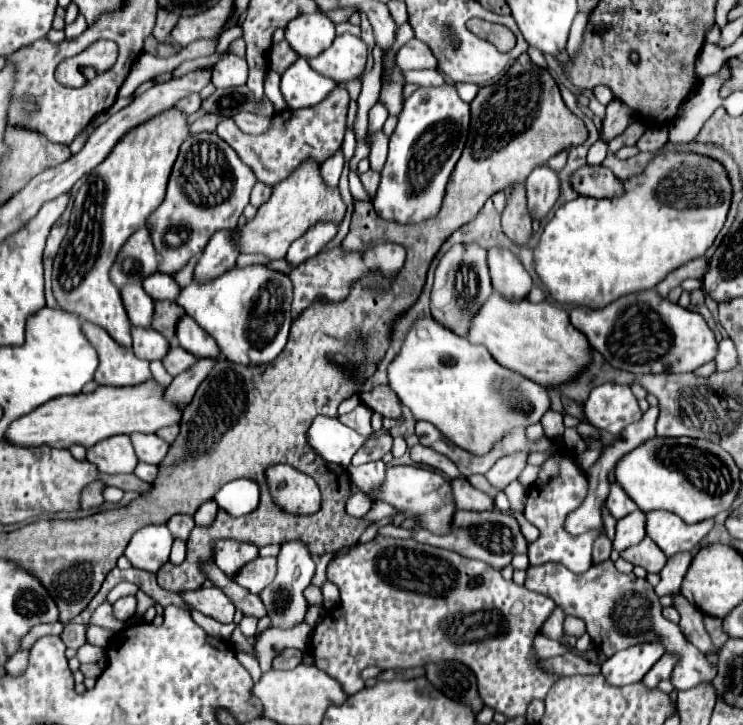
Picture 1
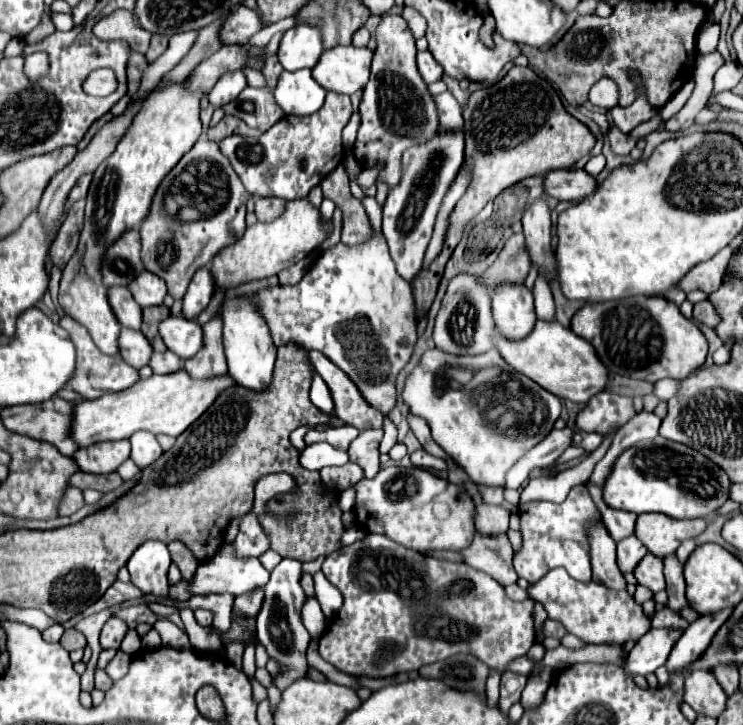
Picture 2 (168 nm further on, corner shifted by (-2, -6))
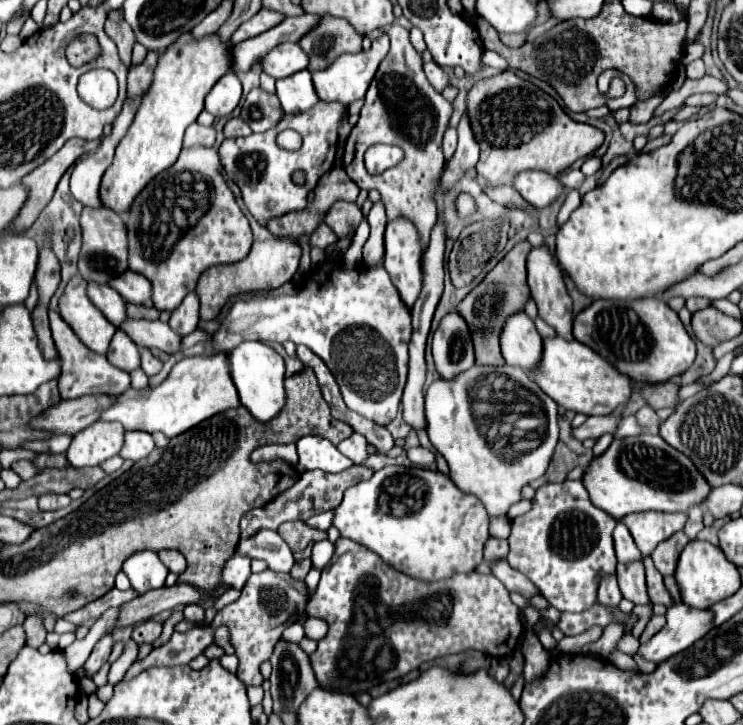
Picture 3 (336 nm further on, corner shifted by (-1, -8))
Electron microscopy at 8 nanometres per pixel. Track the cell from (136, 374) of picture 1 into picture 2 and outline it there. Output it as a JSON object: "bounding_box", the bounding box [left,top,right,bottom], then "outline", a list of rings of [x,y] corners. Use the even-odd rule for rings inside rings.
{"bounding_box":[59,316,139,398],"outline":[[[63,316],[61,322],[59,322],[69,334],[71,334],[71,340],[77,348],[77,370],[69,382],[69,386],[81,394],[81,398],[99,398],[107,392],[121,392],[121,390],[127,390],[131,388],[137,380],[139,380],[139,370],[135,370],[133,366],[129,366],[121,356],[109,356],[109,354],[103,354],[95,344],[93,344],[93,338],[89,336],[87,328],[81,326],[77,320],[73,320],[71,316]]]}

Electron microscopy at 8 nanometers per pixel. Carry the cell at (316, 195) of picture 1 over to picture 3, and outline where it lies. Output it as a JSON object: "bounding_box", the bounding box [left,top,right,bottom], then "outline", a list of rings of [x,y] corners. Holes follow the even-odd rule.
{"bounding_box":[196,240,302,320],"outline":[[[266,240],[266,242],[254,242],[252,252],[236,262],[236,264],[226,264],[226,266],[212,266],[202,272],[196,294],[200,298],[200,318],[202,320],[214,320],[224,304],[238,294],[254,294],[254,292],[270,292],[274,288],[280,288],[282,284],[290,282],[294,272],[298,270],[302,250],[296,242],[292,240]]]}

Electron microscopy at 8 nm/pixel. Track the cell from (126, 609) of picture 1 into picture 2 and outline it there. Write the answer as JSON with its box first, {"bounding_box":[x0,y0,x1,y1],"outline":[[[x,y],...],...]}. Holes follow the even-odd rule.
{"bounding_box":[101,616,129,650],"outline":[[[111,616],[101,630],[101,648],[115,648],[117,650],[123,642],[127,630],[129,628],[127,628],[125,620],[121,620],[117,616]]]}

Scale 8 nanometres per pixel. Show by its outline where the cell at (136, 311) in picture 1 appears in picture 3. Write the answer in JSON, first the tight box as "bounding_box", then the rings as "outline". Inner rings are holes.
{"bounding_box":[88,280,126,326],"outline":[[[92,280],[88,282],[88,298],[92,300],[92,304],[114,324],[118,326],[124,318],[126,318],[126,302],[122,300],[122,296],[110,288],[108,284],[92,284]]]}

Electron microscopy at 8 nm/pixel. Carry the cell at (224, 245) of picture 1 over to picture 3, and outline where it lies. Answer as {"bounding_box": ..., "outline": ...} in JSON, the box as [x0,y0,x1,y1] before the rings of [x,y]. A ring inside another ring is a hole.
{"bounding_box":[168,292,198,336],"outline":[[[190,292],[184,302],[172,312],[168,324],[178,332],[180,336],[188,336],[198,326],[198,296],[196,292]]]}

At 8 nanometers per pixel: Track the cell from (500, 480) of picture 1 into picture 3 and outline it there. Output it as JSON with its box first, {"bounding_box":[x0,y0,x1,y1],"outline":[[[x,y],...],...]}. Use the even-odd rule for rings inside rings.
{"bounding_box":[574,414,622,440],"outline":[[[614,414],[592,416],[580,428],[574,428],[574,436],[578,440],[586,440],[586,438],[598,440],[602,434],[612,434],[614,436],[620,420],[622,420],[622,416],[614,416]]]}

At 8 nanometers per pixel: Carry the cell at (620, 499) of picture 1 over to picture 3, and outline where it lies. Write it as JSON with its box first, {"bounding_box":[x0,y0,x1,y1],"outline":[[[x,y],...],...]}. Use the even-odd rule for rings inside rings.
{"bounding_box":[614,522,644,564],"outline":[[[618,522],[616,530],[614,530],[614,546],[616,546],[616,556],[618,556],[618,562],[622,564],[630,564],[630,562],[636,562],[636,560],[644,560],[640,556],[640,550],[636,548],[628,528]]]}

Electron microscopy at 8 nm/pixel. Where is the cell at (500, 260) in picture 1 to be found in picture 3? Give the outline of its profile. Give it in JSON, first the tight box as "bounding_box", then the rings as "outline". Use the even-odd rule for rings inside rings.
{"bounding_box":[500,312,542,372],"outline":[[[518,312],[508,318],[500,336],[500,346],[506,364],[514,368],[532,372],[532,368],[540,364],[542,338],[536,332],[534,322],[524,312]]]}

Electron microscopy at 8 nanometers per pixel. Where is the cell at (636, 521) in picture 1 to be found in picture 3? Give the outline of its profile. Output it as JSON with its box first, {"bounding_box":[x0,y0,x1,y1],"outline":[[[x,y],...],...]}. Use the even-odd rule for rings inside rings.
{"bounding_box":[618,562,650,606],"outline":[[[640,562],[618,564],[618,584],[620,584],[620,592],[626,600],[640,604],[640,606],[650,604],[650,598],[646,594],[644,566]]]}

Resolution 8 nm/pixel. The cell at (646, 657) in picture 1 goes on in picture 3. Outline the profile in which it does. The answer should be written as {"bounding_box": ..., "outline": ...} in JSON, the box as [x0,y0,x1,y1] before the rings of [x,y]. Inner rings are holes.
{"bounding_box":[640,604,712,664],"outline":[[[676,604],[666,612],[666,626],[640,646],[640,654],[654,664],[690,648],[712,628],[712,612],[688,608],[686,604]]]}

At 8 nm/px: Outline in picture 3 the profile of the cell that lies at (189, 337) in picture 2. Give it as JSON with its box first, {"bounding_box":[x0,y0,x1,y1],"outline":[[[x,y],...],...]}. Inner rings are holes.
{"bounding_box":[120,318,182,354],"outline":[[[126,318],[124,324],[120,324],[120,330],[126,332],[130,340],[136,340],[138,348],[160,348],[168,354],[176,354],[182,340],[168,324],[160,320],[148,322],[148,320]]]}

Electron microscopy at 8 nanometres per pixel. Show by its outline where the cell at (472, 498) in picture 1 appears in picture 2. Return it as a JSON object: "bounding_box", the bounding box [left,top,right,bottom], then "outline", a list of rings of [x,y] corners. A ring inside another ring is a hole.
{"bounding_box":[475,504,509,534],"outline":[[[479,504],[475,506],[475,528],[483,534],[499,534],[509,528],[509,512],[503,506]]]}

